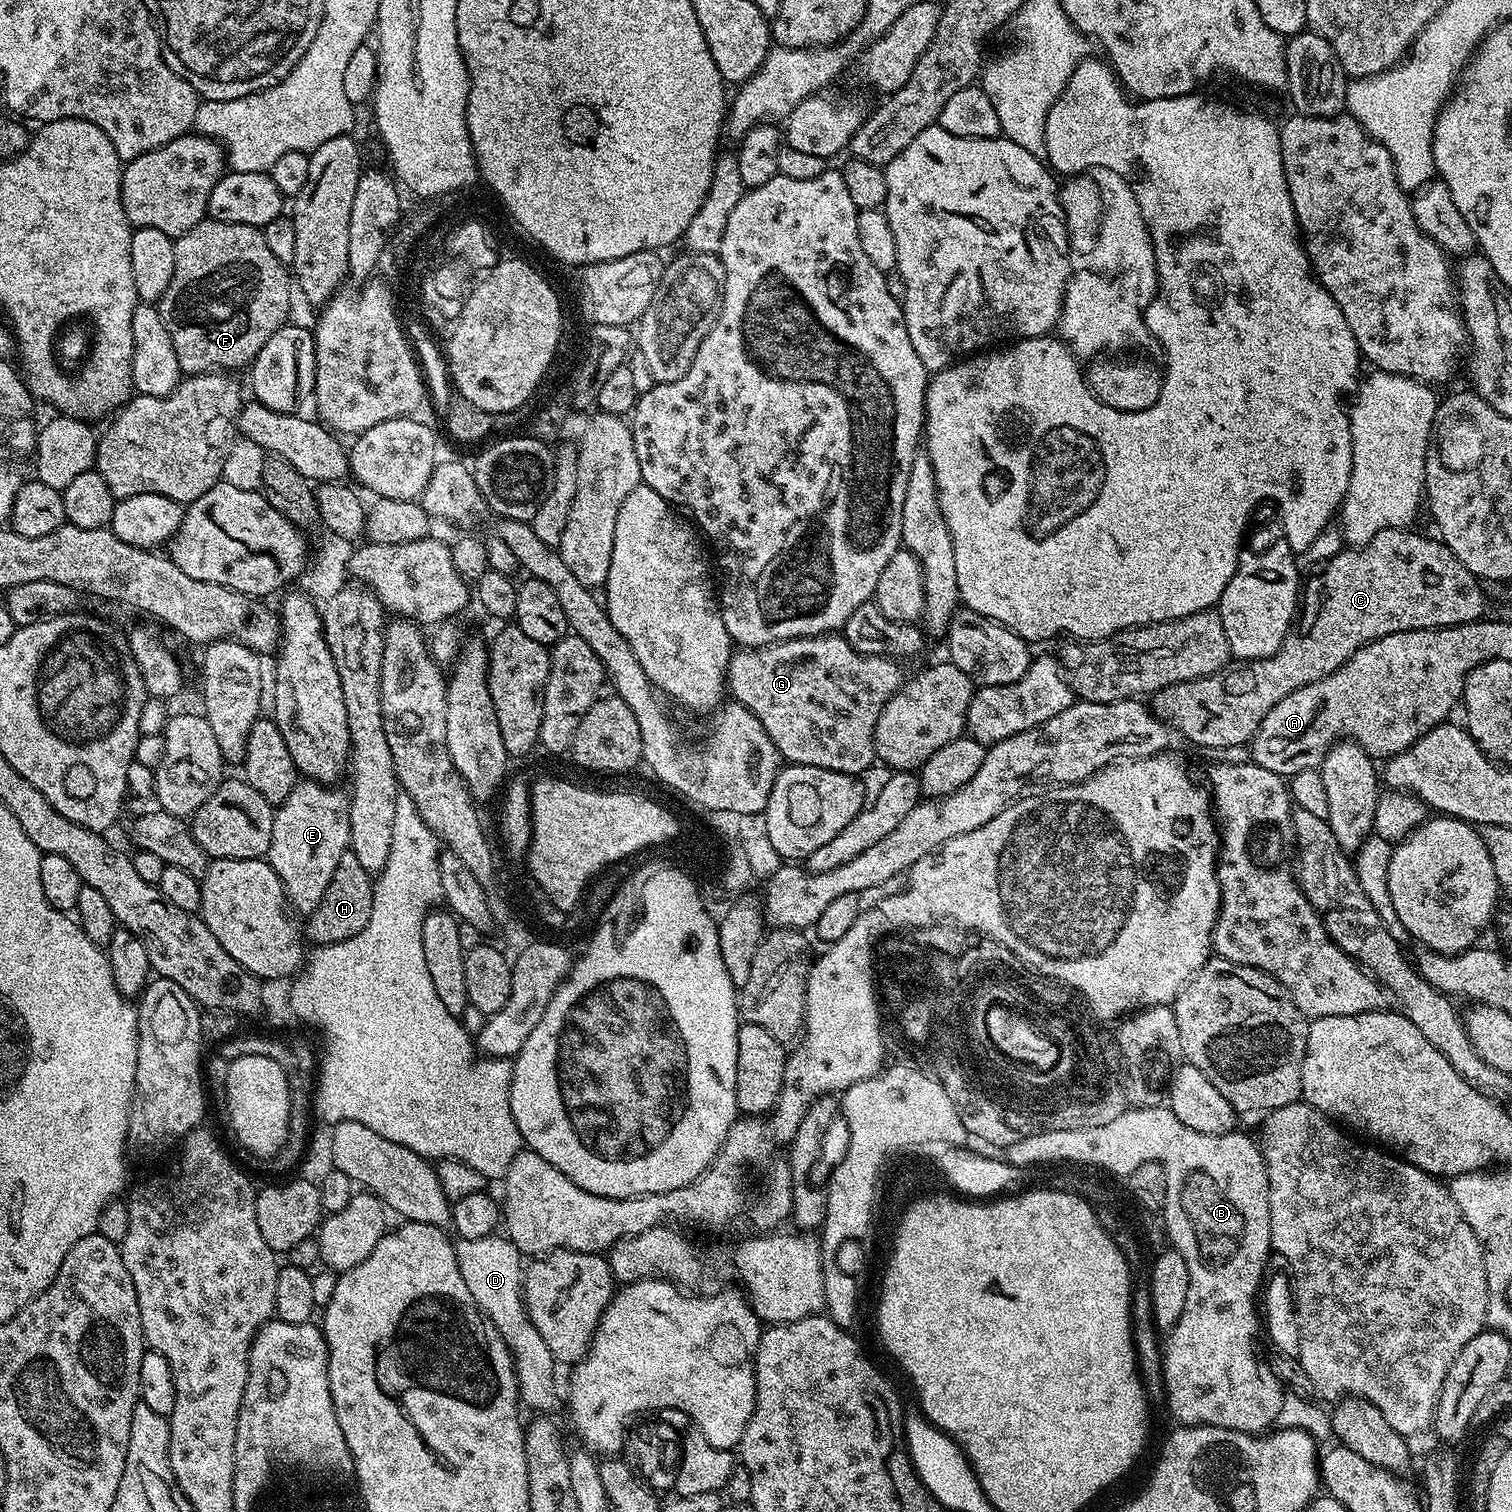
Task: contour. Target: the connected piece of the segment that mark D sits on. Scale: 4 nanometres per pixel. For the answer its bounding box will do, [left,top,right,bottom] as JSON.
[455,1234,558,1413]

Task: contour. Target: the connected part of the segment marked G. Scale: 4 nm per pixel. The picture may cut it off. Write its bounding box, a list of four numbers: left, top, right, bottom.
[726,634,906,777]

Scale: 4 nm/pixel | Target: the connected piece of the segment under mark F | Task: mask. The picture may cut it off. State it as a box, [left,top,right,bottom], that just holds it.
[158,218,294,373]

